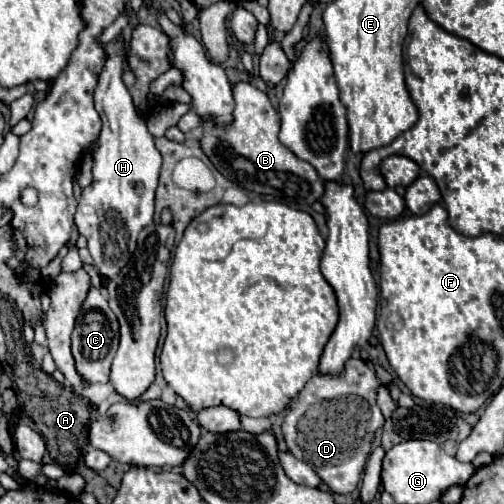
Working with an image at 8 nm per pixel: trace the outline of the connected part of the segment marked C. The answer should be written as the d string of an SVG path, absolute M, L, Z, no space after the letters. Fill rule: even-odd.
M91 287L89 295L81 307L81 313L77 317L73 335L71 335L71 351L73 351L75 367L77 367L77 373L81 375L81 379L87 383L107 383L109 381L109 367L115 357L117 345L119 345L117 317L111 313L107 299L101 295L101 291Z

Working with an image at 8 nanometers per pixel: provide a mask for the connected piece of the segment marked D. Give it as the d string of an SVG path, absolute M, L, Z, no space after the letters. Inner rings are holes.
M351 357L345 363L343 373L339 373L339 375L315 373L307 381L307 385L303 387L299 397L291 401L291 409L283 419L283 437L285 437L285 443L287 443L289 451L297 459L309 463L313 467L313 471L321 477L321 481L333 493L347 495L357 487L357 483L361 479L361 473L363 473L363 467L365 467L365 461L371 453L371 441L375 437L375 431L379 427L383 427L385 417L381 415L381 411L375 403L377 385L379 385L379 381L377 381L375 371L365 361L361 361L359 357Z

